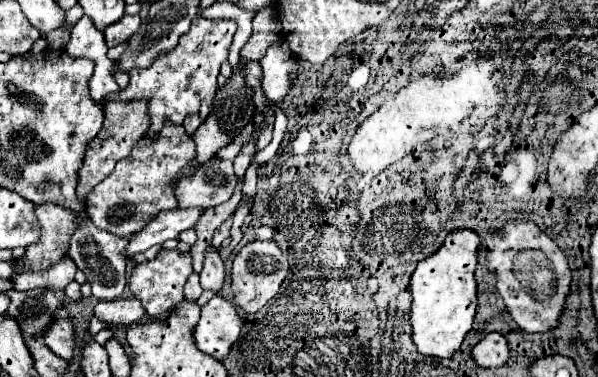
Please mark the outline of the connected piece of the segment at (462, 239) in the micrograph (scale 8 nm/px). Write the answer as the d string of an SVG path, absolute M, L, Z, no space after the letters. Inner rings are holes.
M469 228L451 230L445 244L437 252L417 262L415 272L409 280L411 292L411 328L417 352L423 356L451 358L459 350L465 334L471 330L475 308L477 308L477 286L475 286L475 266L477 266L477 246L479 236Z

